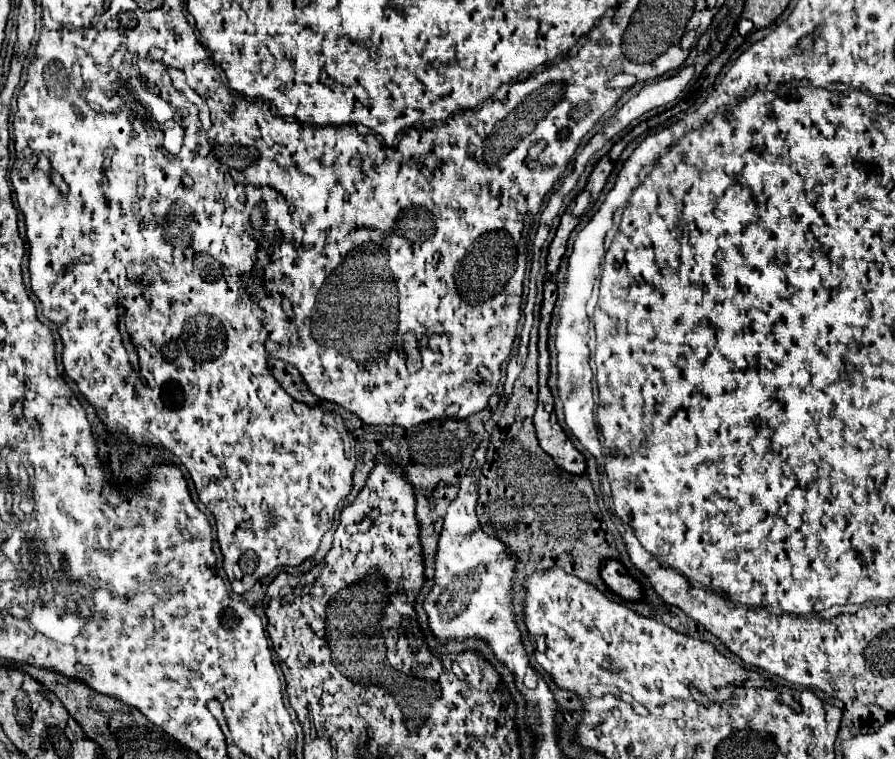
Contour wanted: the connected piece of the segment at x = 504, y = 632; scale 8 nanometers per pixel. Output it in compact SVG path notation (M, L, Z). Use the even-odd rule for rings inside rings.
M467 477L461 480L460 482L460 490L458 492L458 496L456 496L456 500L450 504L450 508L448 508L448 514L446 514L446 518L444 518L444 526L442 526L442 534L440 534L440 540L438 540L438 554L436 554L436 574L434 574L434 588L426 594L426 598L424 598L424 610L428 612L428 620L430 620L430 628L432 628L432 632L440 638L440 642L448 642L448 640L456 640L456 638L484 638L490 646L492 646L492 650L496 652L496 658L498 660L502 660L512 672L514 672L514 676L516 676L516 684L518 684L518 688L522 688L520 684L522 684L522 678L524 678L524 674L526 674L526 668L528 668L528 656L526 656L526 650L524 650L524 644L522 644L522 634L520 634L520 630L518 630L518 626L516 626L516 614L514 614L514 610L512 610L512 580L514 580L514 570L516 570L516 564L518 564L518 556L502 542L502 540L498 540L498 538L494 538L494 536L488 536L484 530L482 530L482 526L480 526L480 522L478 522L478 516L476 516L476 502L478 495L477 493L470 492L471 480Z

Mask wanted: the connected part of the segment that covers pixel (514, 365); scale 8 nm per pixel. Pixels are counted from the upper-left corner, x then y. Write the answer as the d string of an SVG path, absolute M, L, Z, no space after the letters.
M516 354L516 356L512 356L512 360L508 362L508 376L506 376L506 382L504 382L504 388L506 388L506 394L510 394L510 390L512 390L512 384L516 382L516 378L518 378L518 374L522 372L522 360L520 360L520 354Z

